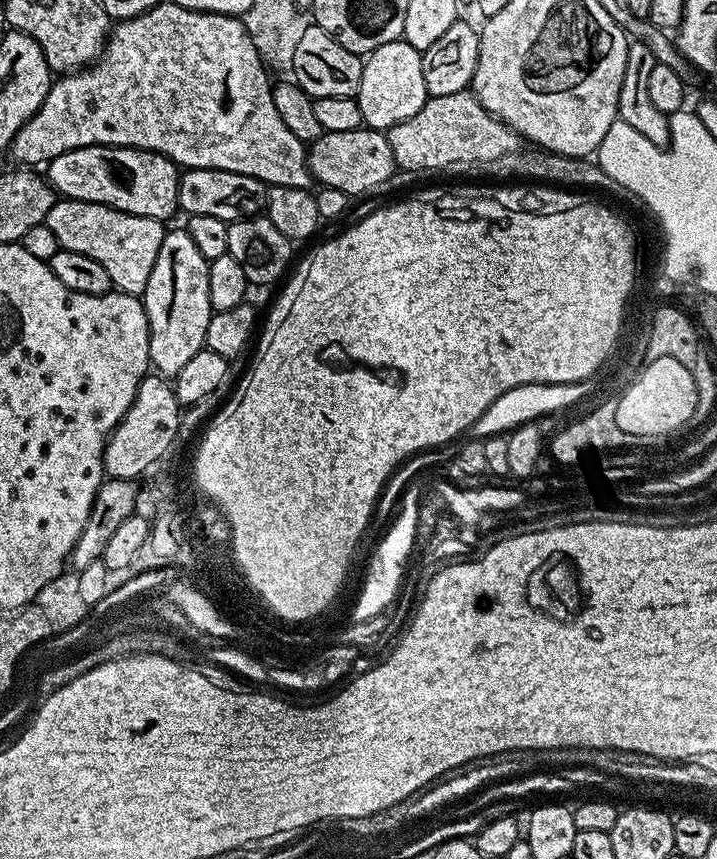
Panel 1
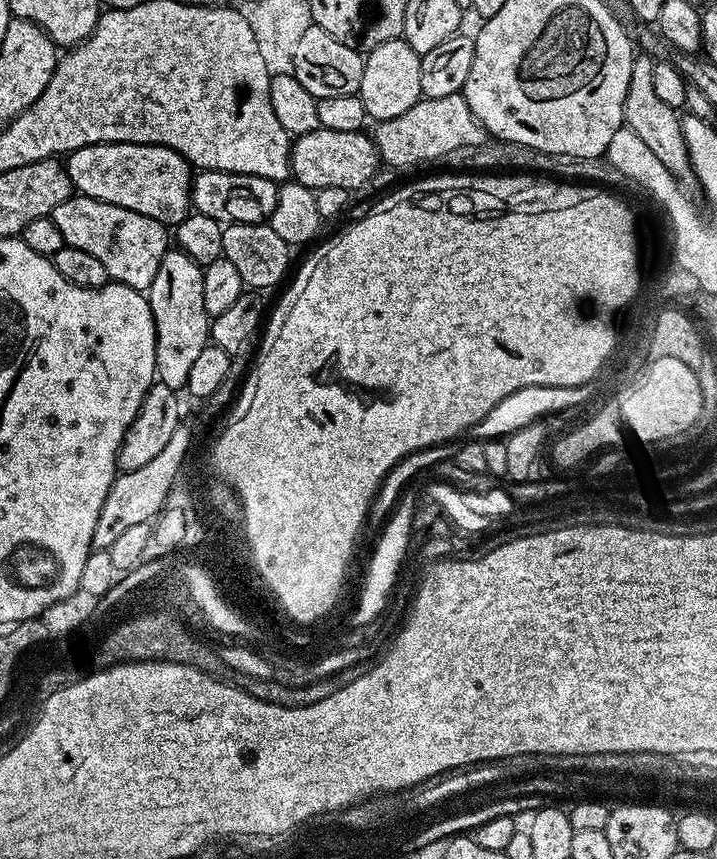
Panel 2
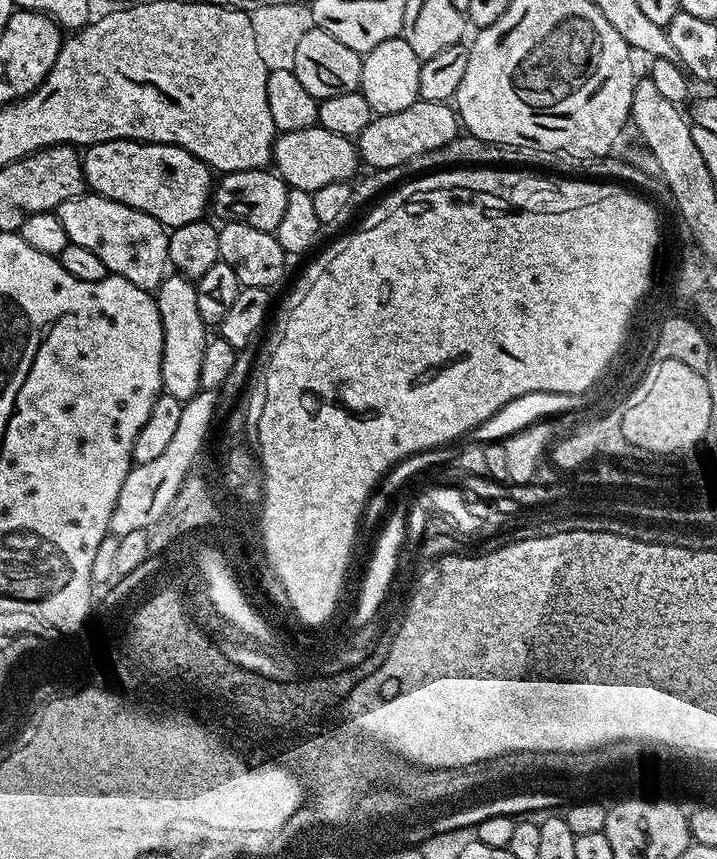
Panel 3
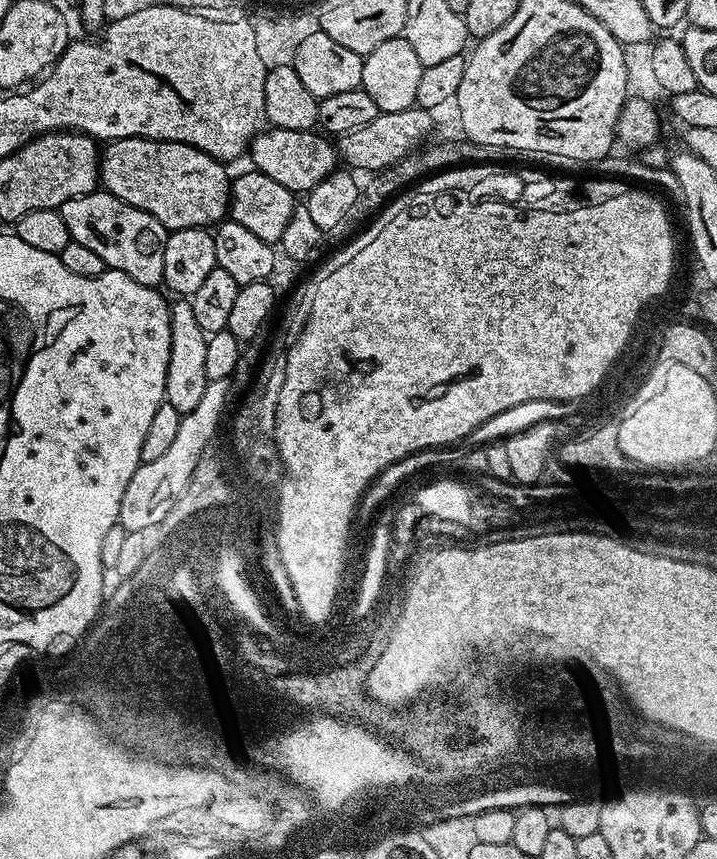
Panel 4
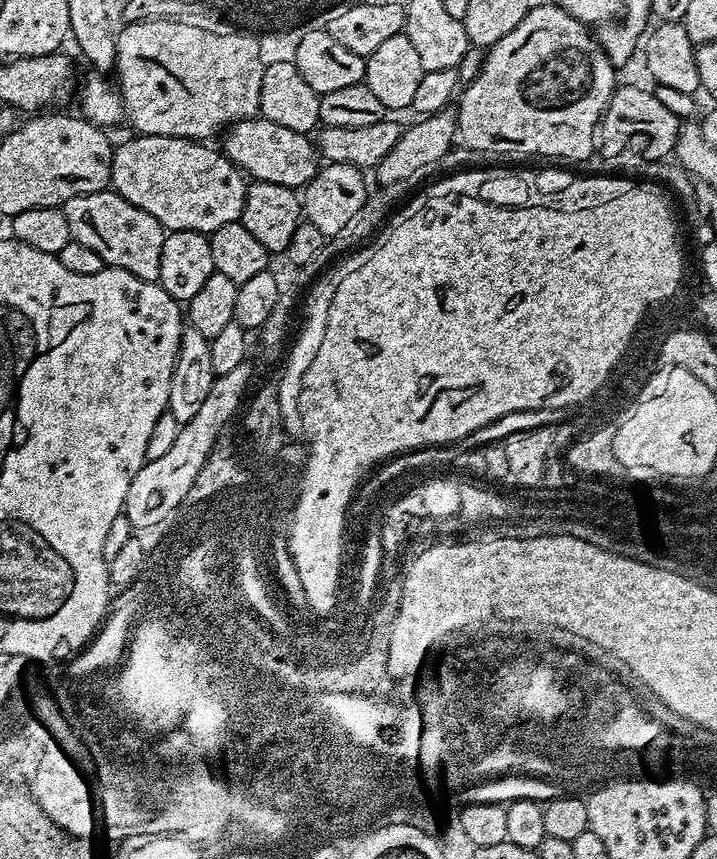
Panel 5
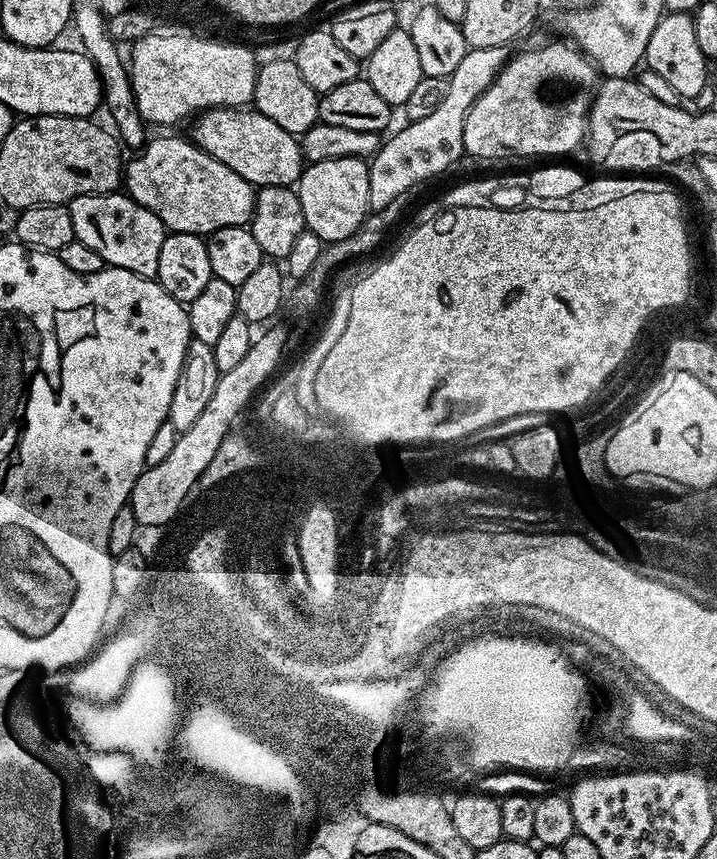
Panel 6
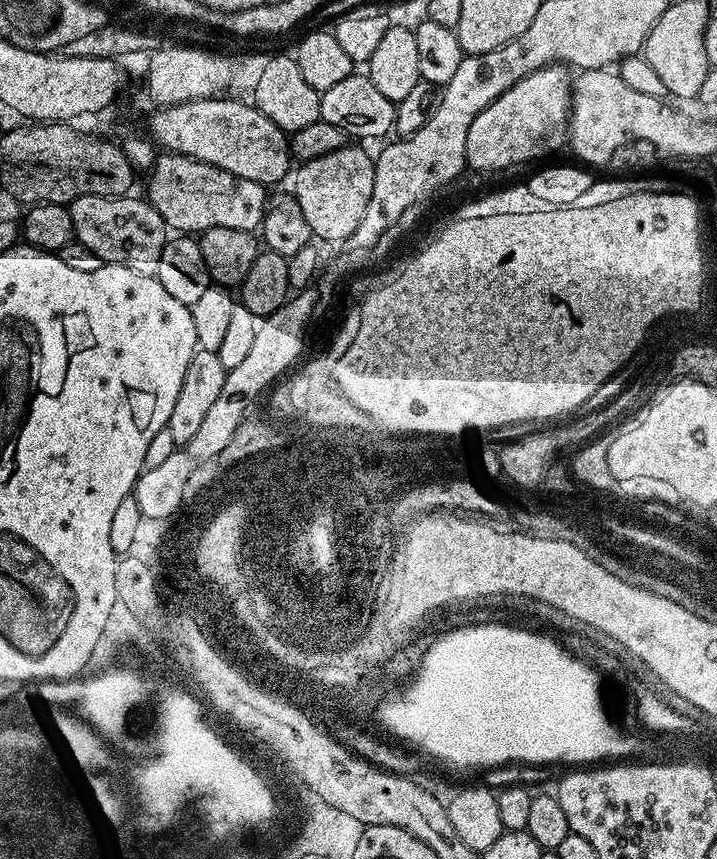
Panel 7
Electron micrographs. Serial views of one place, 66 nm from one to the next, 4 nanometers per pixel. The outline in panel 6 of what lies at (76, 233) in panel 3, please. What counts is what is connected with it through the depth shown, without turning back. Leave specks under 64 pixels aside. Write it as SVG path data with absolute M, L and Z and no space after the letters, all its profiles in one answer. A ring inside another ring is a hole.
M119 191L109 192L106 196L79 196L67 206L74 221L76 239L95 250L105 265L130 270L139 276L155 277L166 229L154 213L146 210L146 206Z

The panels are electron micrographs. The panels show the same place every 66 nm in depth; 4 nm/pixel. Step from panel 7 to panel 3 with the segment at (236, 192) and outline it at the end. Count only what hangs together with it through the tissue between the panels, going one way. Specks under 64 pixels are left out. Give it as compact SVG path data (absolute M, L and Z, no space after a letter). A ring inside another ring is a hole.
M107 140L83 149L84 183L95 195L122 202L150 214L171 230L205 219L214 196L214 172L184 148L173 144L145 144L142 140Z

